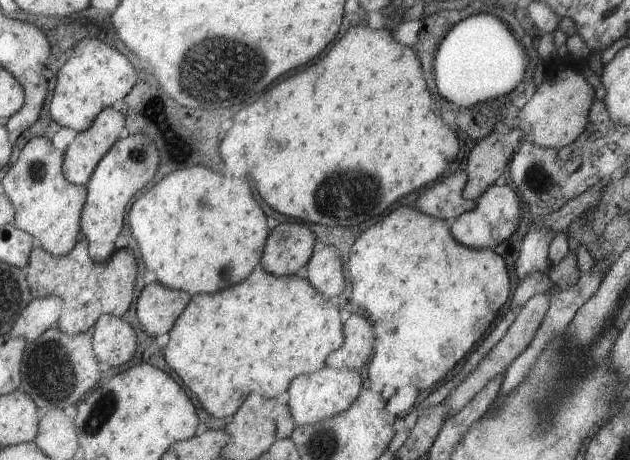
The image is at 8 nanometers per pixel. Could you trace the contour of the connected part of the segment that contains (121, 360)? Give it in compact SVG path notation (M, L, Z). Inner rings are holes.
M103 313L94 322L90 332L95 358L109 367L125 364L135 354L137 336L122 317Z

